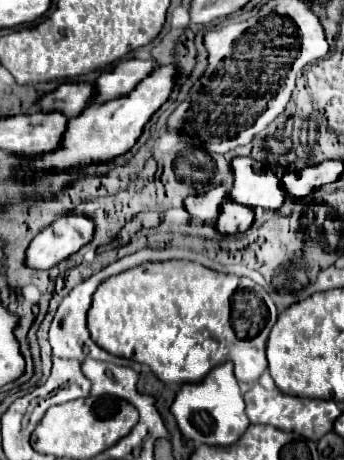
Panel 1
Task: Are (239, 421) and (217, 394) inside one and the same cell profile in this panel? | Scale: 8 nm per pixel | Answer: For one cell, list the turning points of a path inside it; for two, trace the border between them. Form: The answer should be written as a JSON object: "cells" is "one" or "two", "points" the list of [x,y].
{"cells":"one","points":[[235,421]]}

